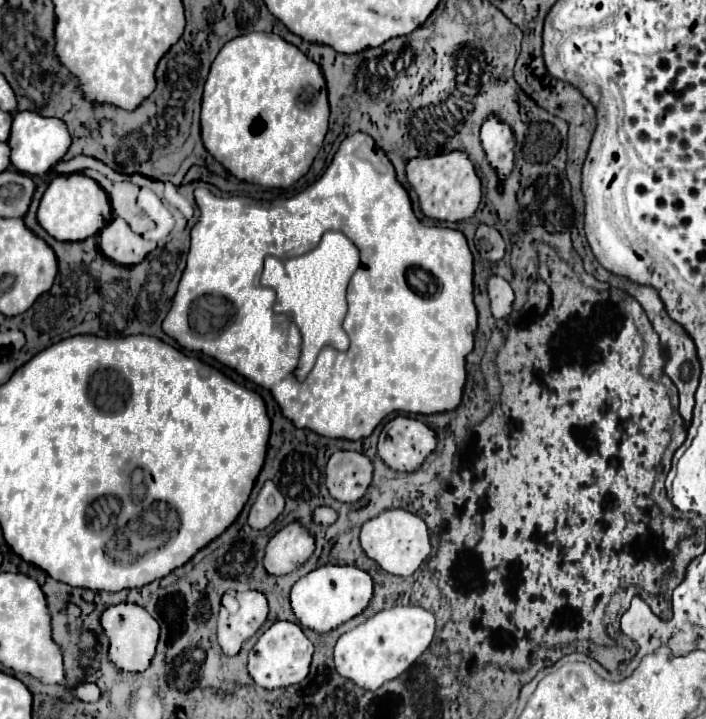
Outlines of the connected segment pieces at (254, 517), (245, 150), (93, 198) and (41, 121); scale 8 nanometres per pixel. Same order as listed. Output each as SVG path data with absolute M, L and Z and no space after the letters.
M266 481L262 491L258 493L256 503L250 509L248 523L254 529L264 529L270 521L278 517L278 513L282 513L282 509L284 509L282 493L278 491L278 487L272 481Z
M246 33L228 41L204 85L202 141L238 179L262 187L290 187L304 177L328 131L328 91L318 63L274 33Z
M84 173L56 175L50 181L38 209L38 223L54 239L60 239L60 241L84 241L96 235L110 221L112 221L112 207L106 191Z
M18 111L14 115L12 133L8 137L8 145L12 149L10 161L20 173L42 177L66 155L70 143L72 143L72 137L68 133L68 125L62 119L44 117L38 111Z

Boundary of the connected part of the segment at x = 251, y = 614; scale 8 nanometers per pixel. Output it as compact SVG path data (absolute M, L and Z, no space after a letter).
M230 591L222 597L222 607L218 617L218 643L226 655L236 655L242 643L266 621L268 603L258 591Z

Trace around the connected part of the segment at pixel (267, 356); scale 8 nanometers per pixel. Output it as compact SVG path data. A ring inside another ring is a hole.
M366 133L348 135L340 143L332 163L326 167L326 171L320 175L320 179L316 179L310 187L306 187L304 191L300 191L300 193L296 193L292 197L272 199L272 205L276 209L270 209L270 201L256 201L256 199L240 197L240 195L236 195L236 197L216 197L210 189L204 189L204 187L198 187L194 191L194 195L196 195L196 203L198 203L202 215L200 215L198 223L192 229L192 247L188 251L186 269L184 269L184 275L180 279L178 291L174 295L172 309L168 311L168 315L164 319L164 331L170 337L174 337L184 349L202 351L202 353L218 359L220 363L228 365L230 369L238 371L242 377L254 381L256 385L270 389L274 399L278 401L282 413L298 429L308 427L310 431L314 431L318 435L324 435L324 437L354 439L356 441L356 439L368 437L376 429L376 425L386 415L390 415L392 411L406 411L406 413L416 413L416 415L432 415L432 413L452 411L452 409L456 409L460 405L462 389L464 389L464 381L466 381L466 367L464 367L466 365L466 355L474 349L474 333L476 333L476 325L478 325L478 313L476 313L476 307L474 307L474 301L472 301L472 253L468 249L468 243L466 243L466 237L464 237L462 231L448 229L448 227L436 227L436 225L432 225L432 227L422 225L422 221L414 215L408 191L396 179L396 171L394 171L390 159L386 157L386 153L380 147L376 147L376 143L374 143L374 139L370 135L366 135ZM326 231L344 233L360 251L360 267L358 267L358 271L354 273L354 277L350 279L350 285L348 285L348 315L344 319L344 331L350 337L350 347L348 347L348 351L338 351L338 349L326 345L318 355L316 367L308 373L308 377L304 381L300 381L292 373L296 369L298 357L300 357L300 343L302 343L300 331L298 331L298 327L292 323L292 319L288 315L274 313L272 305L274 305L276 293L274 293L274 289L262 287L260 275L262 275L266 255L274 255L274 257L298 257L298 255L304 255L304 253L312 251L320 243L320 237Z

